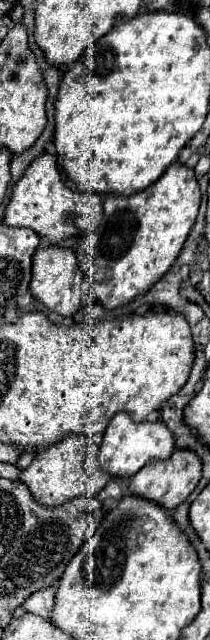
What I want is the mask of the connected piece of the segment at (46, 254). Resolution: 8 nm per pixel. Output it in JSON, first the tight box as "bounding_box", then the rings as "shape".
{"bounding_box":[31,246,83,316],"shape":[[[47,246],[37,248],[33,256],[33,278],[31,278],[31,294],[41,300],[47,308],[71,316],[81,306],[81,282],[83,282],[83,270],[79,266],[79,260],[71,248],[59,248],[59,246]]]}

